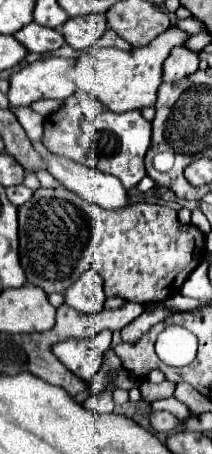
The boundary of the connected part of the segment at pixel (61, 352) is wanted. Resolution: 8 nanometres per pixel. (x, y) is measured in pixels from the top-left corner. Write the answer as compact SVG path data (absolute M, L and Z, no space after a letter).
M102 330L98 336L90 340L64 340L52 346L54 356L76 376L80 376L86 382L92 382L100 364L104 352L110 348L110 330Z

